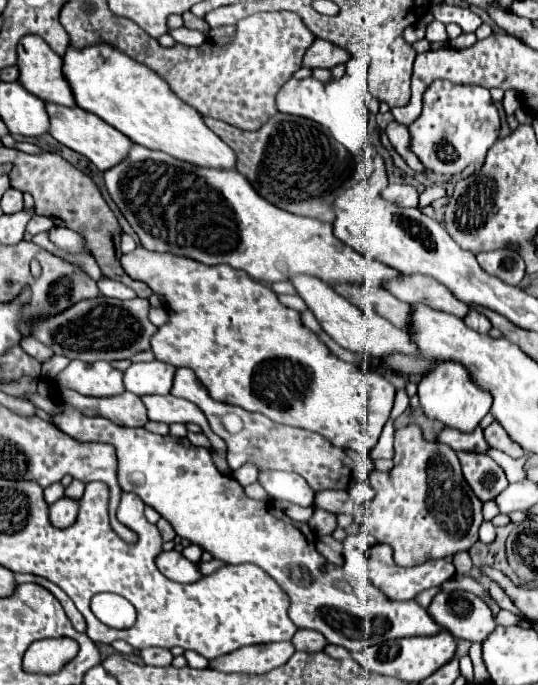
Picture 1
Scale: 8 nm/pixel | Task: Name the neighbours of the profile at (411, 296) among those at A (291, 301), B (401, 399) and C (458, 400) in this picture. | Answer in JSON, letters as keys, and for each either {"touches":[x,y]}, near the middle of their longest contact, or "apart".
{"A":"apart","B":"apart","C":"apart"}

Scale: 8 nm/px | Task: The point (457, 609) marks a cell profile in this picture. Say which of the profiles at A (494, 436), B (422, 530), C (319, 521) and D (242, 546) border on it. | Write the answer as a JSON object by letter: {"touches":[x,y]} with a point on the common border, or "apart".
{"A":"apart","B":"apart","C":"apart","D":{"touches":[433,620]}}

